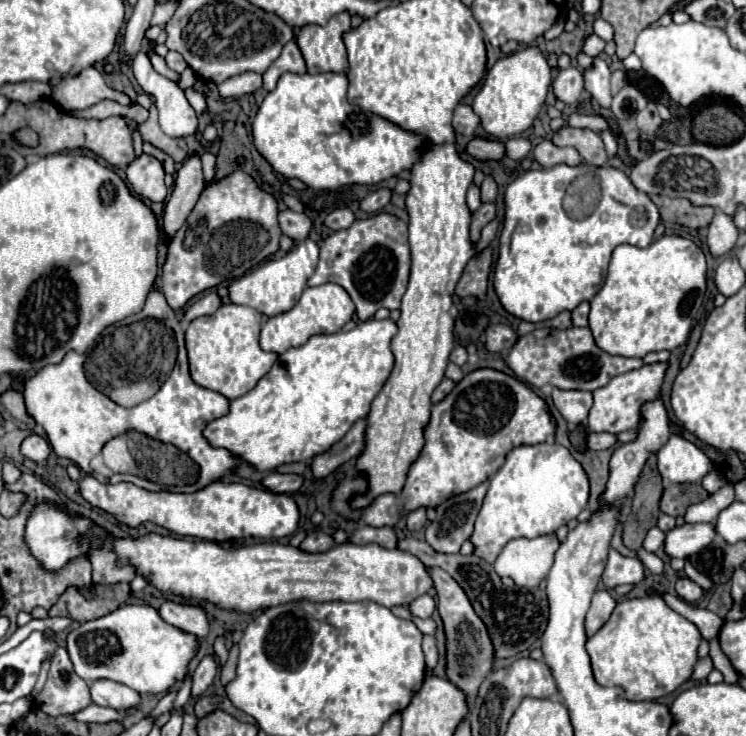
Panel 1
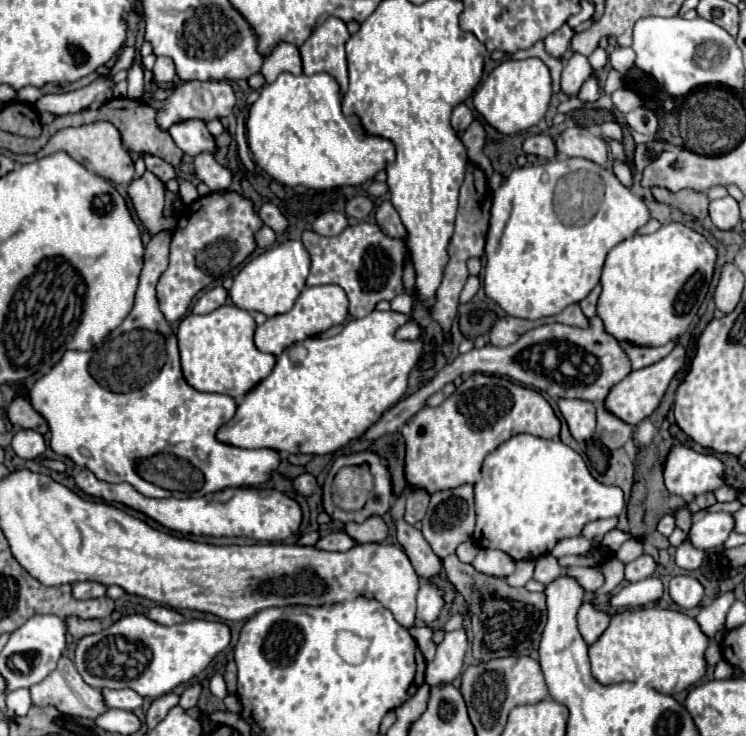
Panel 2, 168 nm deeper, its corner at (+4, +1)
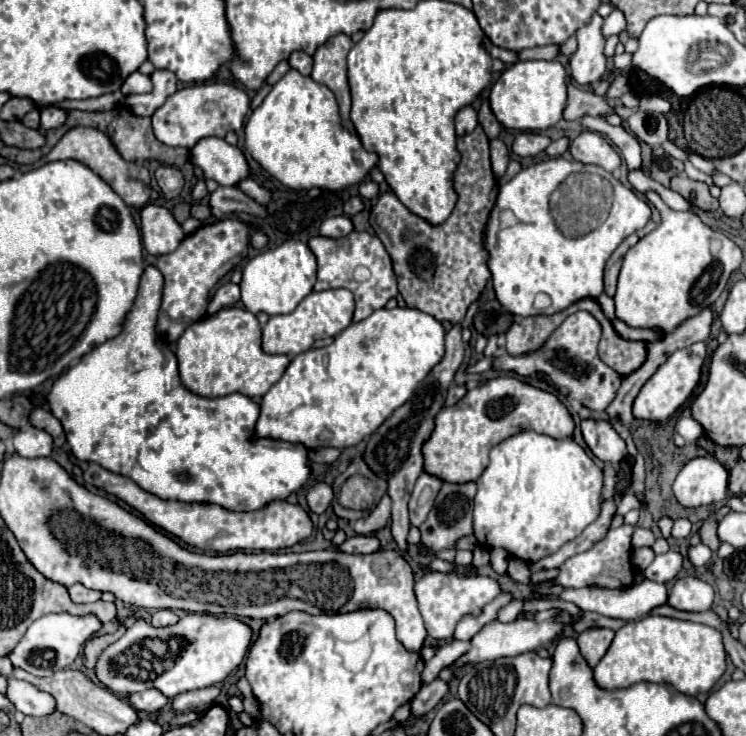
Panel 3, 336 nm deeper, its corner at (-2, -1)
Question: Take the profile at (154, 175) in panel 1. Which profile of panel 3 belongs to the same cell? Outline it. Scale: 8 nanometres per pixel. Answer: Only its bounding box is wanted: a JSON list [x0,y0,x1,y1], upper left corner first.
[141,203,185,255]

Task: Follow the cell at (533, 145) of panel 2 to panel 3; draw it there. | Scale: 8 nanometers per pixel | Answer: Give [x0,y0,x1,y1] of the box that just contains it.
[513,133,551,157]

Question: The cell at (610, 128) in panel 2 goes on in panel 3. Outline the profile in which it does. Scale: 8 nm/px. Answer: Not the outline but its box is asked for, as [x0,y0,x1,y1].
[581,115,641,169]

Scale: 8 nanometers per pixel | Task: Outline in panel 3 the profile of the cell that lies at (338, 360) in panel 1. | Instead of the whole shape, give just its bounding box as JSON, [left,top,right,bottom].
[255,307,445,449]

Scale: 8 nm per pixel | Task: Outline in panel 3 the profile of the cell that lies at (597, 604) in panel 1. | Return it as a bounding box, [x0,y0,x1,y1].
[577,627,615,667]

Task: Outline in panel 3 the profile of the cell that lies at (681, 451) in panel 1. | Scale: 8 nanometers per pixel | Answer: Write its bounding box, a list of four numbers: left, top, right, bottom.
[673,455,729,507]

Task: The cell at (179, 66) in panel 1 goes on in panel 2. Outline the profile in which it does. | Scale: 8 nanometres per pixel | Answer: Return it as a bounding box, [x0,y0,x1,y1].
[151,57,175,83]

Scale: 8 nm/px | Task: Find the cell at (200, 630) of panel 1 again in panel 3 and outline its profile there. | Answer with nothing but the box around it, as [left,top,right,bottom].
[153,609,179,627]

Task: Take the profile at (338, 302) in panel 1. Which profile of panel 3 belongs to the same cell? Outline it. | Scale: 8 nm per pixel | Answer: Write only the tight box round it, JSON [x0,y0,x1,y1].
[262,289,353,355]

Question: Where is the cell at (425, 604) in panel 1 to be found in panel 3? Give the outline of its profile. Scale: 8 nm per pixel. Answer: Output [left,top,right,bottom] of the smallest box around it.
[415,573,499,641]

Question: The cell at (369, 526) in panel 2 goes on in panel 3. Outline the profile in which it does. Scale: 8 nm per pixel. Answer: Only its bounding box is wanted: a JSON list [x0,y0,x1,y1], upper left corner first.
[353,495,391,535]

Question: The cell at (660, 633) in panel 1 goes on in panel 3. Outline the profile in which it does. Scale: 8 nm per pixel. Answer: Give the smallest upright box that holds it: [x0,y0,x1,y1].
[595,615,725,695]

